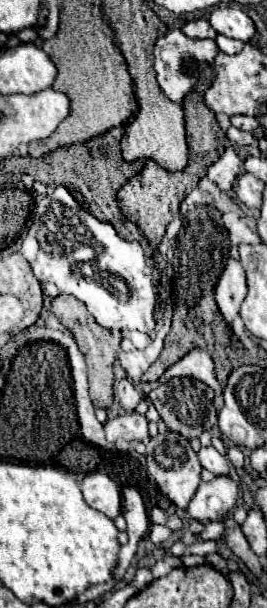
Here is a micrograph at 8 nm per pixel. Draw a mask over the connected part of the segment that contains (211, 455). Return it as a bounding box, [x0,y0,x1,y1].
[198,445,230,475]

